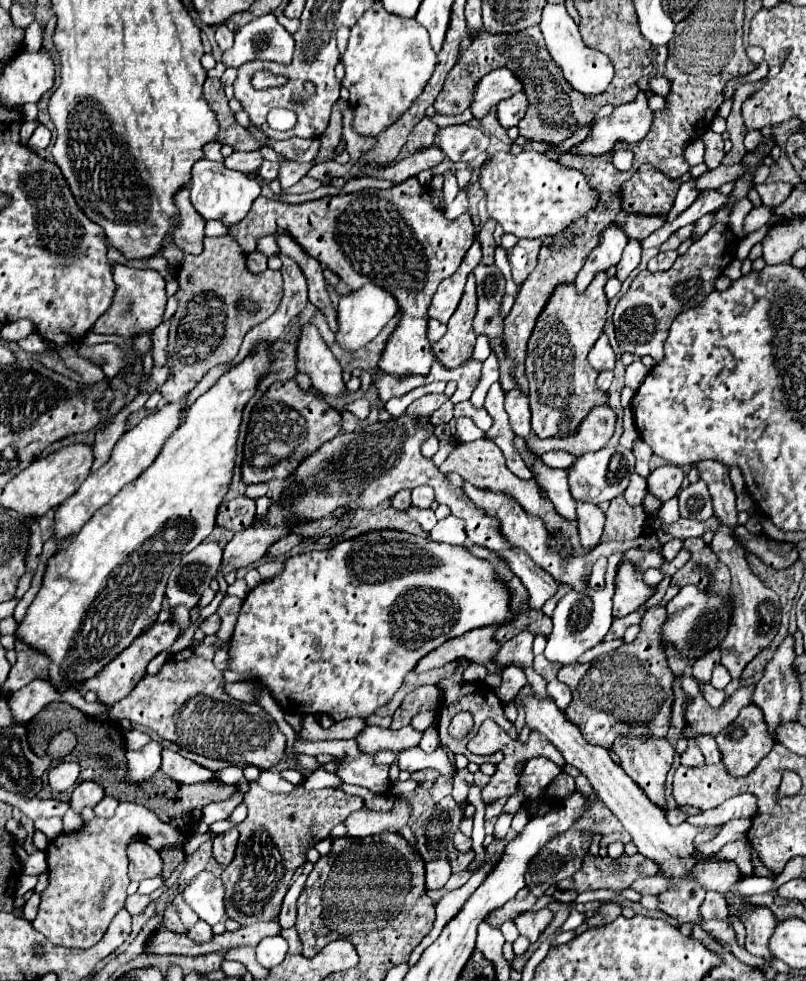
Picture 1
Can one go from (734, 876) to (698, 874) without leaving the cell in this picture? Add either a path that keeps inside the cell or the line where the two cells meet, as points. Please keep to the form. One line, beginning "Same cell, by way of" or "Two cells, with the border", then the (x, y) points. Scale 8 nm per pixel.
Same cell, by way of (716, 878)

